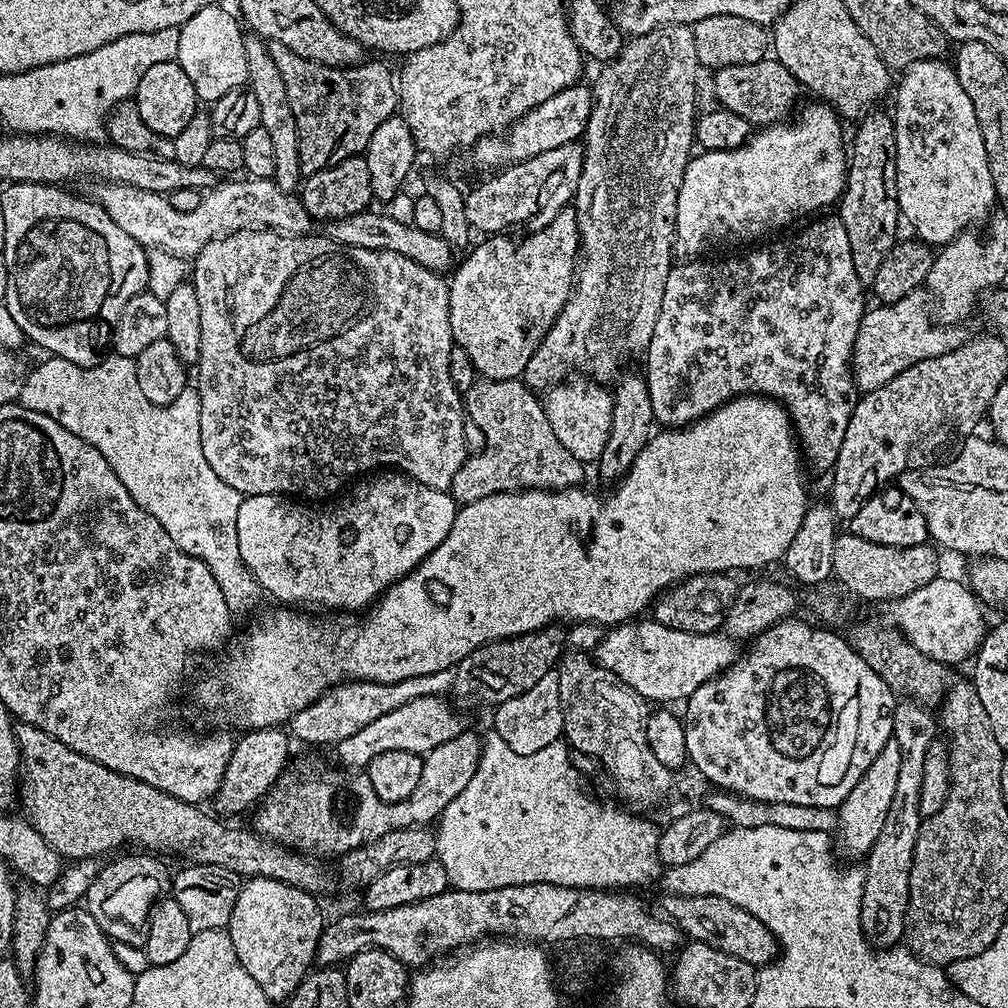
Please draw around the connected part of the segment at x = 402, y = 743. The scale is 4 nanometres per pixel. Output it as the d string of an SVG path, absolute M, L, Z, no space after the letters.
M440 694L414 698L398 706L398 710L390 710L390 714L374 718L374 722L368 723L363 730L358 730L358 734L335 745L334 752L341 760L339 763L348 770L364 770L367 769L370 758L385 750L410 750L410 754L423 756L425 752L434 750L434 746L442 746L442 742L450 742L450 738L461 736L466 731L466 724L444 699Z

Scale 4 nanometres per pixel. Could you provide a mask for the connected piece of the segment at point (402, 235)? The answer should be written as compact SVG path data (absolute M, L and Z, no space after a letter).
M369 210L354 214L350 218L333 220L327 225L326 234L331 240L337 240L340 244L402 254L402 258L410 258L418 262L418 266L426 266L432 272L447 273L454 264L454 259L452 260L454 249L443 236L426 230L418 230L414 225L406 222L398 222L384 210L380 212Z

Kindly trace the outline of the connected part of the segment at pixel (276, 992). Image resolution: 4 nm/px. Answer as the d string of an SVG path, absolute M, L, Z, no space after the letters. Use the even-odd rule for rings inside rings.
M254 876L240 884L240 893L234 902L234 914L230 914L226 931L234 946L234 954L238 954L238 962L242 962L242 966L246 966L250 973L250 978L254 978L258 986L262 986L262 994L266 994L268 1000L287 1000L290 994L294 994L294 990L298 990L302 978L313 967L319 936L326 925L326 917L320 913L316 904L319 904L317 897L312 893L304 892L286 882L278 882L274 878Z

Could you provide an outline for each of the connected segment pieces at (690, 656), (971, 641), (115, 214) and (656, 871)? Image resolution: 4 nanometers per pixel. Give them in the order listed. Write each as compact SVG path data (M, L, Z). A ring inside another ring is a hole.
M654 618L643 620L609 627L595 645L594 659L649 702L687 701L688 696L694 694L698 686L702 686L702 682L714 679L719 672L725 672L737 658L737 641L729 636L716 632L694 634L662 626Z
M947 574L926 582L922 590L906 594L906 598L891 601L891 623L895 625L909 644L939 664L955 666L964 659L975 657L986 635L984 612L979 600L967 583L951 580Z
M228 178L225 180L228 180L225 184L223 181L217 183L215 188L207 189L207 191L201 195L198 207L195 208L195 210L189 210L187 214L182 214L182 210L174 210L174 206L170 206L167 196L160 196L156 192L151 192L150 190L138 190L138 186L126 186L117 180L105 180L103 182L93 183L94 186L92 188L92 192L90 192L90 196L91 199L95 200L96 203L102 206L102 210L106 210L106 214L110 214L110 218L114 218L114 222L118 222L118 226L122 226L122 230L126 230L126 234L130 234L130 238L134 238L139 244L142 244L149 249L161 248L162 251L169 252L170 254L174 254L181 258L195 258L195 256L197 256L207 244L211 244L212 241L221 239L241 228L270 228L274 232L283 232L290 236L303 236L313 231L313 218L306 210L306 206L302 206L299 195L290 192L283 192L282 189L276 185L275 180L257 180L255 178Z
M495 730L483 733L480 746L480 761L474 770L474 776L466 785L466 790L446 806L438 823L435 825L436 833L436 855L435 859L446 866L446 878L449 885L458 891L482 891L498 890L506 886L518 886L519 884L557 884L567 888L603 888L605 890L640 890L643 884L652 884L661 879L662 865L658 854L658 842L660 841L661 829L655 828L648 820L639 820L631 811L623 807L615 808L612 804L599 804L594 797L588 796L586 789L580 785L580 772L572 765L573 753L569 745L563 739L556 740L550 746L538 750L538 754L514 754L506 742Z

